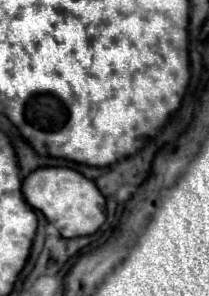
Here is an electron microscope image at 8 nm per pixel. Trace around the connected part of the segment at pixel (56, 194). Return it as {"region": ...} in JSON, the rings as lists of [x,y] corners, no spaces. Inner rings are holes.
{"region":[[[38,168],[30,172],[22,182],[22,194],[26,202],[40,210],[50,224],[54,224],[64,238],[78,238],[94,234],[106,220],[106,200],[96,188],[96,184],[88,178],[84,178],[80,172],[72,168]]]}

